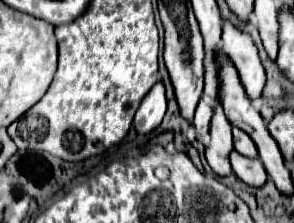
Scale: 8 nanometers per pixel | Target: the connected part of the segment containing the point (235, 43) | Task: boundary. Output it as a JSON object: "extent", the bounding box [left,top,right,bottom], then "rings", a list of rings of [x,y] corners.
{"extent":[222,21,266,101],"rings":[[[224,21],[222,27],[222,53],[232,61],[232,65],[238,69],[240,83],[248,95],[250,101],[256,101],[262,95],[266,73],[258,57],[258,49],[252,41],[252,37],[238,27],[234,27],[230,21]]]}

